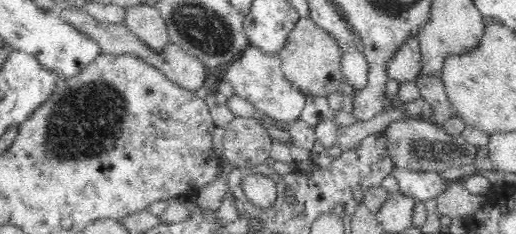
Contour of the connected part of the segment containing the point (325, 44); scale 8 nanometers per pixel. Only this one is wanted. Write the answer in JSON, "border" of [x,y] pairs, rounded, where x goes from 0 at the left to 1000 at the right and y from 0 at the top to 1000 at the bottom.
{"border":[[[579,73],[568,98],[539,226],[548,316],[593,410],[634,415],[663,385],[671,346],[661,274],[671,231],[665,184],[649,141],[622,115],[599,73]]]}

